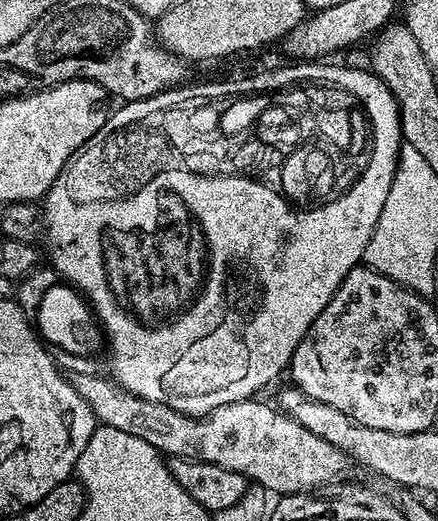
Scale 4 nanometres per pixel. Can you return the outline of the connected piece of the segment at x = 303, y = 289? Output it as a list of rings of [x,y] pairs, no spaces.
[[[285,63],[282,69],[269,69],[266,73],[257,73],[254,77],[241,77],[238,81],[209,81],[206,85],[182,84],[175,89],[167,89],[164,93],[156,93],[154,97],[145,97],[142,101],[127,101],[120,107],[114,108],[109,118],[87,139],[81,146],[79,159],[74,160],[71,169],[77,174],[59,179],[49,189],[43,198],[43,241],[49,244],[49,257],[52,268],[69,285],[80,291],[89,305],[92,306],[96,319],[107,338],[109,349],[109,365],[113,368],[112,380],[122,385],[131,395],[139,395],[155,403],[161,403],[179,411],[188,417],[205,417],[215,407],[223,407],[227,403],[250,400],[260,389],[265,389],[281,372],[290,368],[295,351],[299,343],[305,338],[305,333],[315,323],[317,316],[331,303],[335,291],[343,283],[349,270],[358,268],[362,264],[365,248],[375,231],[375,223],[379,223],[379,211],[383,211],[383,203],[387,203],[387,191],[391,191],[393,176],[397,170],[397,158],[401,156],[403,144],[401,136],[400,111],[393,93],[384,82],[368,68],[348,69],[345,65],[325,65],[329,63]]]

